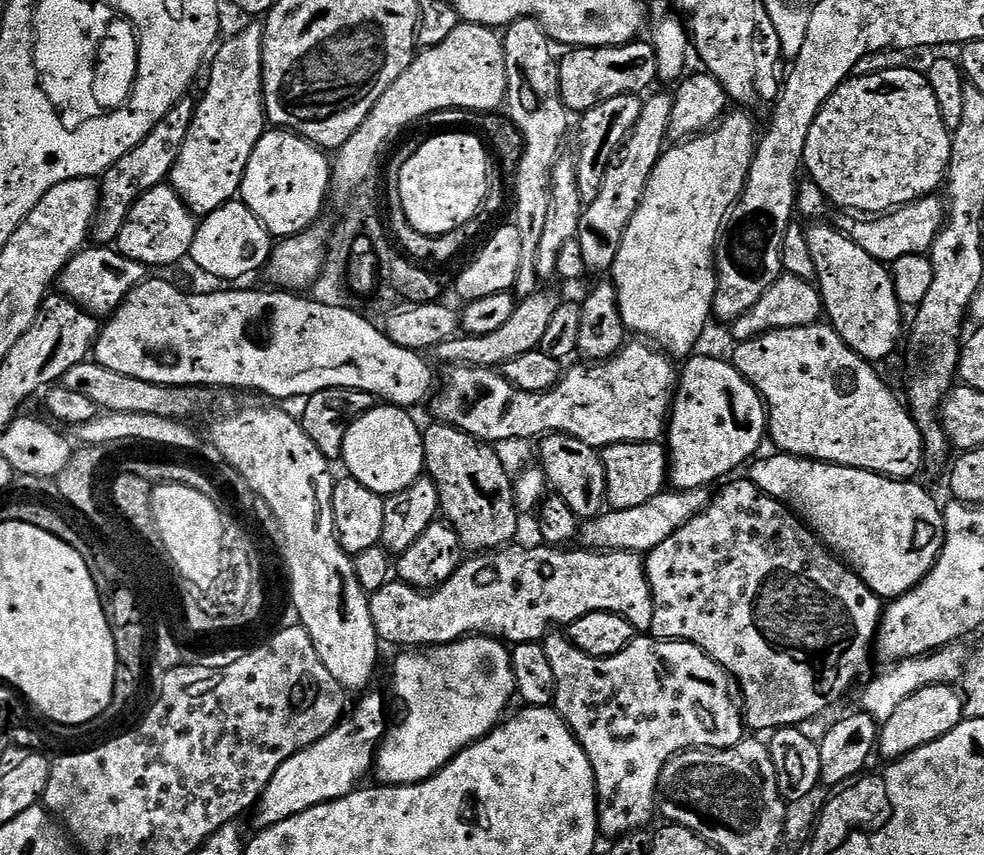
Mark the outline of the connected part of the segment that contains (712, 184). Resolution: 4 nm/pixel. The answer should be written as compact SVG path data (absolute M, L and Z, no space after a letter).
M729 111L711 130L705 130L683 142L673 143L661 152L660 161L654 166L642 194L642 202L622 238L618 258L610 269L610 278L616 285L625 329L629 333L641 332L644 335L641 337L651 338L653 341L661 340L656 342L663 345L669 353L677 352L680 356L685 355L684 357L693 351L691 348L699 342L700 335L708 324L708 316L710 320L713 315L712 303L716 297L716 244L733 206L744 192L744 183L748 180L748 171L756 153L756 124L744 113L747 111L736 111L740 112Z

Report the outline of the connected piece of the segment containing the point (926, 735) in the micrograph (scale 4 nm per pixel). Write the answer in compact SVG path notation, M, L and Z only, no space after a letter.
M950 684L926 686L910 694L910 698L906 698L906 702L902 702L902 706L879 725L879 755L884 755L888 762L900 760L906 754L950 734L950 730L960 725L963 719L964 697L959 687Z

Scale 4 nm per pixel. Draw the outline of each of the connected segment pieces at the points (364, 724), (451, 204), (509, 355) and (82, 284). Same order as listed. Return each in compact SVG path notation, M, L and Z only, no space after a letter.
M372 691L361 695L365 696L357 702L356 709L353 712L351 709L350 715L341 720L334 731L323 736L318 743L286 758L286 762L278 766L274 778L270 778L266 790L256 802L254 815L257 829L286 822L286 818L294 818L314 806L340 800L357 791L361 783L359 780L373 771L378 749L386 736L384 700Z
M468 130L456 131L460 132L444 132L441 136L429 135L400 171L402 210L406 210L410 226L427 236L441 236L455 228L463 228L466 222L474 219L485 207L484 199L488 196L489 149L479 135Z
M537 290L533 296L525 296L517 303L514 314L510 314L508 321L503 326L498 326L498 330L481 336L457 334L436 345L434 355L442 363L448 364L447 366L499 369L509 360L518 358L518 354L535 352L539 349L542 338L546 334L546 326L561 302L561 297L556 297L552 292Z
M85 246L61 270L58 288L68 299L97 318L107 318L139 284L149 279L150 269L134 258L126 258L112 246Z

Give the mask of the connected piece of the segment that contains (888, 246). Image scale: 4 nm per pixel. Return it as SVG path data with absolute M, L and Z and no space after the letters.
M936 194L922 196L875 218L857 218L852 214L844 214L838 221L838 227L849 240L862 246L866 254L881 262L891 262L906 254L927 253L932 243L936 241L936 235L940 233L946 219L945 201L943 199L940 201L938 197Z

